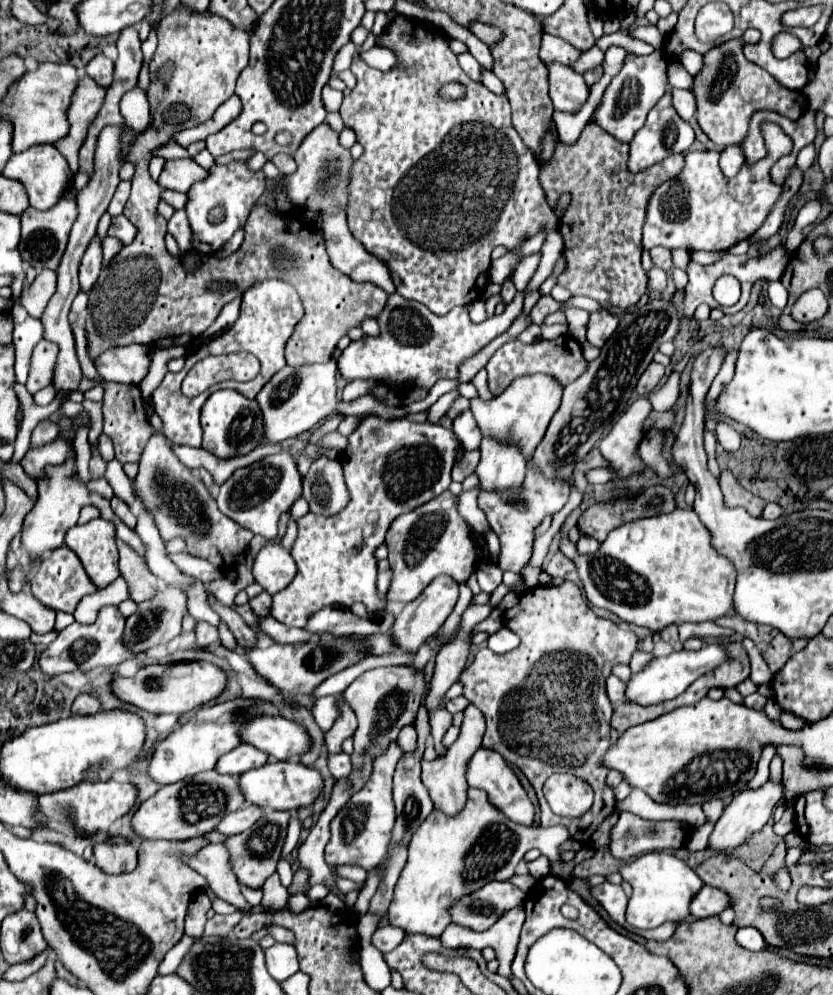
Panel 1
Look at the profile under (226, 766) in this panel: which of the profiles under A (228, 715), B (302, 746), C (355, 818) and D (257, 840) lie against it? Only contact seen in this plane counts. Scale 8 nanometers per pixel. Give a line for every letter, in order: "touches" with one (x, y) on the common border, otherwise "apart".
A: touches (226, 753)
B: touches (259, 748)
C: apart
D: apart

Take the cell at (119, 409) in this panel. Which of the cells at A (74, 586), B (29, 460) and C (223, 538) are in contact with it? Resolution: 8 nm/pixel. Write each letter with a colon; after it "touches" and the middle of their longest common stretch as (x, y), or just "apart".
A: apart
B: apart
C: touches (144, 445)

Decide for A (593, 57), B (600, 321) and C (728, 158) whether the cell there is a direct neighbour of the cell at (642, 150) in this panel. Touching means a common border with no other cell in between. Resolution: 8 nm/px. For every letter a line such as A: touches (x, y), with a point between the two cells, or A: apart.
A: apart
B: apart
C: apart

